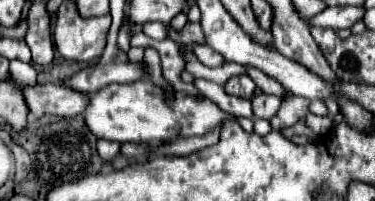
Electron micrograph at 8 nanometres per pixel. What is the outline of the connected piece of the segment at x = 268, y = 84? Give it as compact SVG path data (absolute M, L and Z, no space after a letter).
M247 67L247 75L255 81L257 87L263 89L263 93L269 93L269 95L277 95L279 99L285 97L285 89L281 89L281 85L277 85L277 81L273 81L269 75L261 73L259 69L253 69L253 67Z

